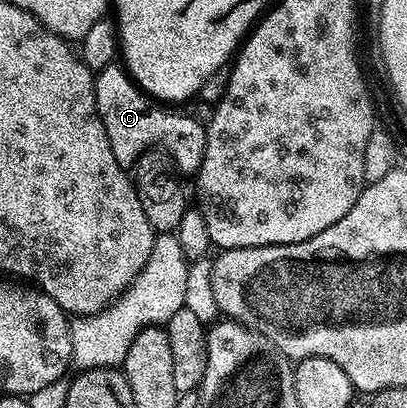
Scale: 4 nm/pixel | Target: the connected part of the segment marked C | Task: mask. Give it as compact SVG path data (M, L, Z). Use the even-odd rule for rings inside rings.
M121 64L104 66L96 71L93 87L97 111L103 120L103 128L107 128L107 140L111 140L111 152L115 152L115 160L119 160L121 166L132 167L142 154L156 148L164 150L173 159L174 167L182 175L196 175L205 155L205 126L202 123L180 112L173 111L172 114L168 105L146 94Z

